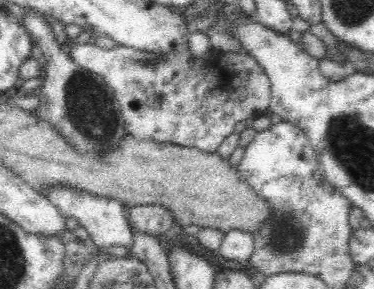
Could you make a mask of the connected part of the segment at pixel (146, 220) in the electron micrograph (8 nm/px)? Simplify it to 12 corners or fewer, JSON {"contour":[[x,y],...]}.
{"contour":[[158,205],[131,206],[134,228],[153,237],[176,224]]}

